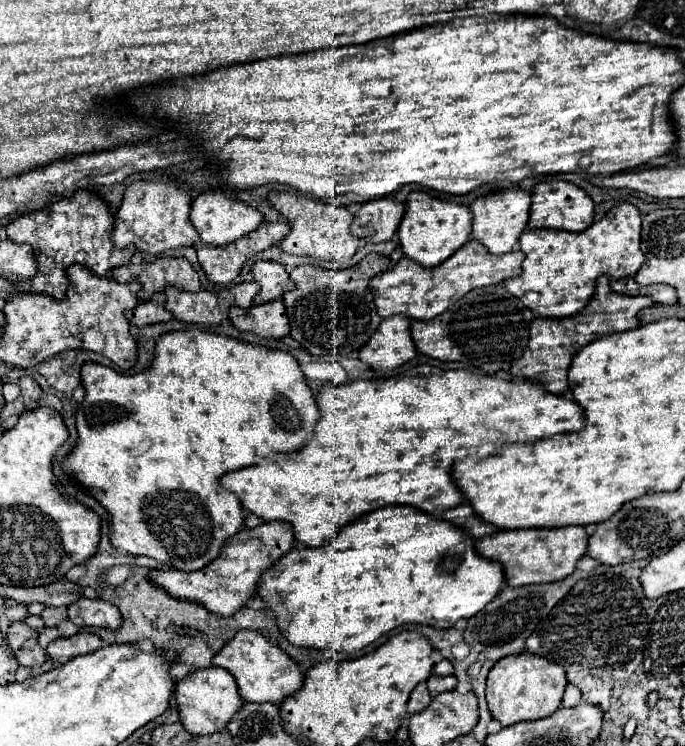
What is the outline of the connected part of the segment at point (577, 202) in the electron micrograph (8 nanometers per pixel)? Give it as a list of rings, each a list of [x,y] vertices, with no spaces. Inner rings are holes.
[[[563,180],[539,182],[531,193],[528,228],[531,230],[555,228],[567,232],[583,232],[593,224],[593,212],[595,212],[593,200],[579,186]]]

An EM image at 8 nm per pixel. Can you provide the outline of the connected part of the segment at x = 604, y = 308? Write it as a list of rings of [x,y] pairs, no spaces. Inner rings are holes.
[[[601,276],[597,280],[597,288],[593,294],[593,300],[587,304],[587,308],[575,316],[567,316],[567,318],[537,318],[531,324],[531,336],[529,336],[529,344],[527,350],[523,352],[523,358],[513,362],[511,366],[511,374],[513,376],[521,376],[527,380],[539,380],[549,392],[553,394],[567,394],[569,392],[569,366],[573,356],[587,346],[589,342],[593,342],[595,338],[603,336],[603,334],[611,334],[611,332],[623,332],[623,330],[631,330],[639,326],[639,310],[651,306],[653,300],[645,298],[645,296],[621,296],[617,292],[611,290],[609,286],[609,278]],[[623,310],[627,310],[627,322],[605,322],[609,318],[615,318],[617,314],[625,314]]]

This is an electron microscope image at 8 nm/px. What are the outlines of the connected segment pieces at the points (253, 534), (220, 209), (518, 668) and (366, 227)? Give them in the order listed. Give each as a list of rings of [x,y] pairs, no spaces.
[[[263,522],[257,528],[243,528],[239,534],[229,538],[221,548],[221,556],[215,558],[209,566],[197,572],[179,572],[171,570],[151,570],[149,576],[155,584],[163,586],[171,596],[183,600],[201,602],[209,612],[221,616],[233,616],[239,612],[249,598],[257,594],[259,580],[281,556],[293,550],[295,536],[293,528],[287,522]]]
[[[207,190],[207,192],[201,192],[197,196],[197,200],[193,202],[189,220],[199,234],[199,244],[225,246],[225,244],[231,244],[237,238],[253,232],[263,222],[263,216],[257,210],[253,210],[251,206],[235,200],[233,196],[227,196],[221,190]]]
[[[521,652],[517,656],[503,658],[489,672],[487,704],[493,718],[499,720],[501,726],[513,726],[523,720],[529,722],[529,720],[539,720],[553,714],[561,706],[565,686],[567,686],[567,678],[565,678],[563,666],[551,660],[545,660],[541,656]]]
[[[373,200],[363,204],[351,224],[351,234],[365,242],[385,242],[397,232],[405,206],[395,200]]]

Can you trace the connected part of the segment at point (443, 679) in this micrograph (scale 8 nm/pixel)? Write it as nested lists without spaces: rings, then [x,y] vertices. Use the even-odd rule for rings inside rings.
[[[433,674],[433,676],[427,680],[427,688],[429,688],[431,698],[435,698],[435,696],[441,694],[441,692],[453,690],[455,684],[457,684],[457,678],[455,678],[455,676],[437,676],[437,674]]]

